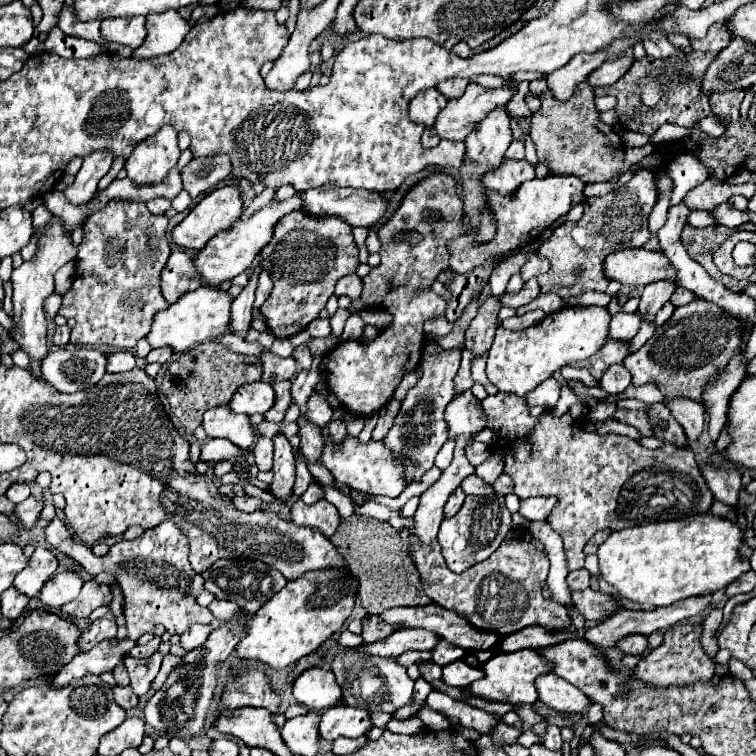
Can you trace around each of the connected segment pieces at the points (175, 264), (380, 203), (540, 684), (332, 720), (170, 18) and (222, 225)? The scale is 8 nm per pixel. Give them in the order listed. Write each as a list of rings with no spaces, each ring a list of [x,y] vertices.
[[[174,250],[164,268],[160,286],[168,304],[174,304],[182,294],[190,290],[198,290],[202,282],[200,276],[192,270],[192,258],[180,250]]]
[[[308,188],[300,192],[302,210],[310,216],[340,216],[350,226],[374,226],[386,210],[386,200],[370,190]]]
[[[552,672],[536,678],[536,690],[540,700],[558,712],[582,712],[590,704],[582,690]]]
[[[338,704],[328,708],[320,720],[320,736],[326,740],[336,740],[340,736],[360,738],[370,728],[372,728],[370,712],[348,704]]]
[[[168,10],[164,14],[148,14],[146,30],[148,36],[144,44],[132,52],[132,58],[136,60],[148,60],[176,50],[186,38],[190,24],[180,18],[176,10]]]
[[[224,186],[206,194],[190,214],[172,230],[172,240],[186,250],[200,250],[222,230],[234,226],[242,214],[242,198],[236,186]]]

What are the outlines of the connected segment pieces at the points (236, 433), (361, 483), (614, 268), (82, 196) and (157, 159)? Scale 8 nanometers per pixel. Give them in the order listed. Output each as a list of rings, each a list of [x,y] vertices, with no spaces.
[[[228,406],[210,408],[204,414],[202,426],[208,438],[226,438],[238,448],[248,450],[254,442],[254,428],[246,414],[234,414]]]
[[[330,438],[326,442],[322,464],[334,474],[336,482],[342,486],[350,486],[352,490],[360,490],[362,494],[382,494],[382,496],[398,496],[406,486],[408,480],[404,478],[404,470],[394,464],[394,454],[384,448],[382,442],[368,442],[360,444],[358,438],[346,438],[340,446],[330,444]]]
[[[626,248],[608,254],[604,260],[604,276],[626,286],[646,286],[660,278],[676,278],[676,270],[664,254],[644,248]]]
[[[108,152],[90,154],[88,158],[84,158],[84,164],[82,164],[80,172],[76,174],[74,182],[64,190],[64,196],[68,198],[68,202],[70,204],[88,202],[88,198],[92,198],[96,194],[98,180],[110,170],[112,160],[114,158]]]
[[[164,126],[160,132],[136,146],[124,168],[134,184],[156,184],[162,182],[176,166],[178,156],[180,148],[176,132],[172,130],[172,126]]]

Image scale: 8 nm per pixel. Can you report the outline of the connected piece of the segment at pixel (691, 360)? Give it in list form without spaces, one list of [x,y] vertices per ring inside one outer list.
[[[696,300],[676,308],[672,318],[622,364],[632,374],[632,384],[636,386],[656,382],[664,396],[686,396],[700,402],[700,386],[708,378],[716,378],[716,370],[736,354],[736,346],[740,346],[740,322],[728,318],[716,304]]]

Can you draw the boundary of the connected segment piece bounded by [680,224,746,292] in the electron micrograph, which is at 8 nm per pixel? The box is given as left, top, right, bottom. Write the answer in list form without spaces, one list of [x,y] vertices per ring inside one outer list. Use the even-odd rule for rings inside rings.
[[[684,226],[682,230],[682,242],[686,244],[688,256],[694,258],[698,264],[704,266],[704,270],[720,284],[726,284],[732,292],[740,292],[746,284],[746,280],[732,280],[732,276],[720,274],[716,264],[712,262],[714,252],[720,248],[720,244],[732,234],[734,230],[728,230],[726,226],[708,226],[708,228],[694,228],[694,226]]]

